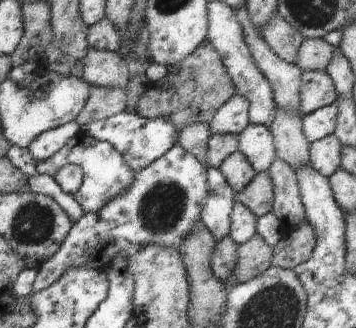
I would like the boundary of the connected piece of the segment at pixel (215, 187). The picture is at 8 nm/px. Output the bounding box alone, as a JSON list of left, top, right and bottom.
[200,167,236,243]

